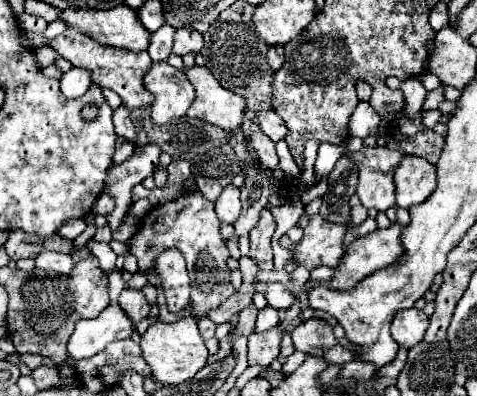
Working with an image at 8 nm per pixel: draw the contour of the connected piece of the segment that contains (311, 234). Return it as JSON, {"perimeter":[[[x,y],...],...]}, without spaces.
{"perimeter":[[[362,205],[352,207],[350,223],[346,225],[328,223],[320,215],[314,215],[308,227],[304,229],[304,239],[294,247],[292,255],[308,269],[318,265],[336,267],[346,253],[346,247],[344,247],[346,233],[358,227],[366,217],[368,217],[368,211]]]}

